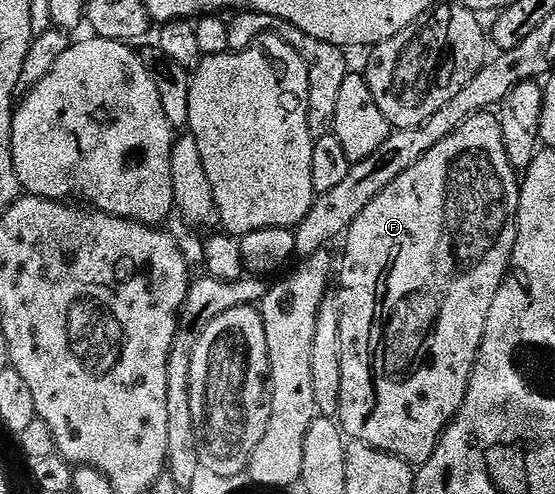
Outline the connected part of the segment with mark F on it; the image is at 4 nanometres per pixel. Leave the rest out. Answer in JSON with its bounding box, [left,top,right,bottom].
[337,111,521,467]

